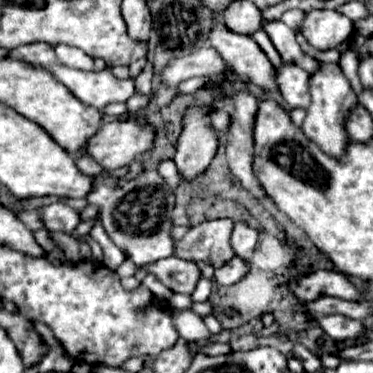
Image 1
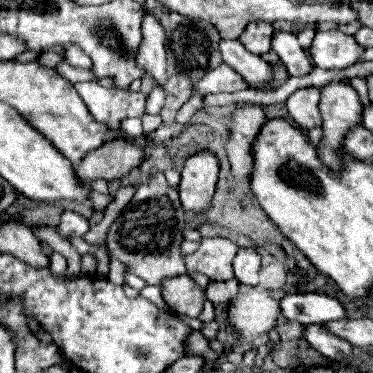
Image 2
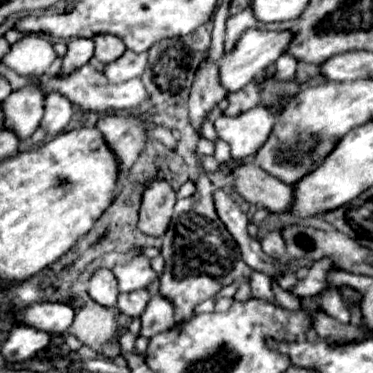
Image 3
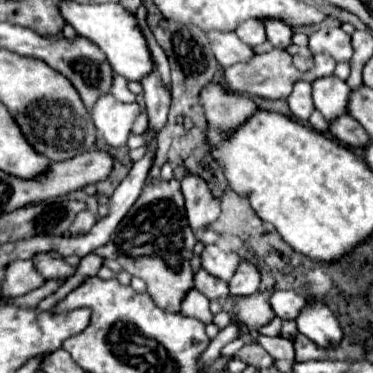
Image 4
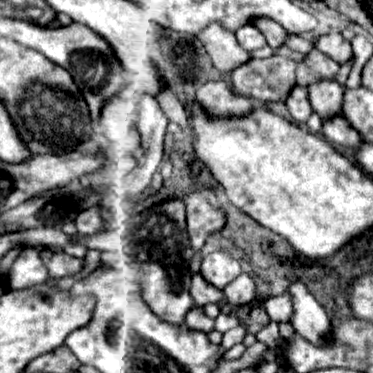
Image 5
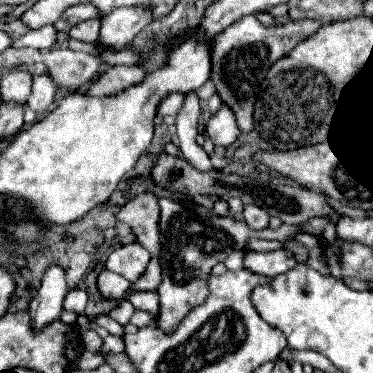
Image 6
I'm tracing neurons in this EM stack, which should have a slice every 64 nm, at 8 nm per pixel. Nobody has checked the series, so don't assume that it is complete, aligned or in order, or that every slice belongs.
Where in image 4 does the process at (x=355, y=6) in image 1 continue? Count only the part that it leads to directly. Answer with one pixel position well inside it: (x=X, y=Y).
(x=362, y=42)

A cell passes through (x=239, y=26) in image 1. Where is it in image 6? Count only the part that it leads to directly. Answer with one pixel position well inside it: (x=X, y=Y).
(x=87, y=31)

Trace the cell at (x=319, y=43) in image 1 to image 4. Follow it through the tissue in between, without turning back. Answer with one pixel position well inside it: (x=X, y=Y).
(x=332, y=41)

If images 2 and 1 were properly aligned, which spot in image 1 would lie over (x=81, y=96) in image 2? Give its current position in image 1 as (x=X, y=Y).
(x=69, y=87)

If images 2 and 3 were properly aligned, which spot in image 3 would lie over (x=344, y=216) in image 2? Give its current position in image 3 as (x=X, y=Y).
(x=8, y=224)

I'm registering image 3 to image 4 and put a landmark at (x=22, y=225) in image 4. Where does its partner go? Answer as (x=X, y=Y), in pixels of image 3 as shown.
(x=329, y=249)

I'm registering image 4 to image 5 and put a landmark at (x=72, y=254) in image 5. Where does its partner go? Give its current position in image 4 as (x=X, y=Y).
(x=72, y=260)

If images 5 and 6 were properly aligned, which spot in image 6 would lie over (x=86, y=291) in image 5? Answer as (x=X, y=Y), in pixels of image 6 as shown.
(x=263, y=286)

